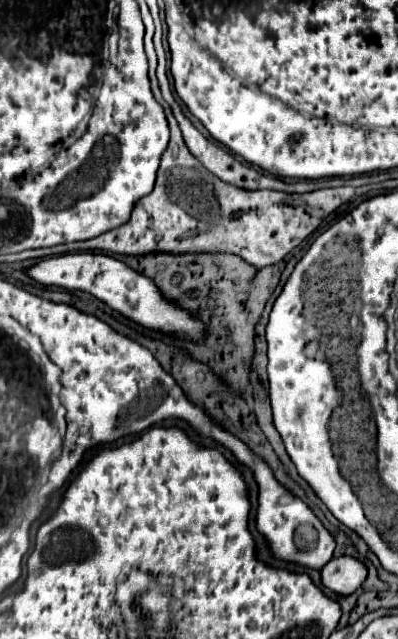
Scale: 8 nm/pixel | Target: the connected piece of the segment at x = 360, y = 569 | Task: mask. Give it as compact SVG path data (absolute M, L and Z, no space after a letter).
M349 555L333 557L323 569L321 569L321 581L327 589L339 595L349 595L361 587L361 583L367 577L367 567Z

